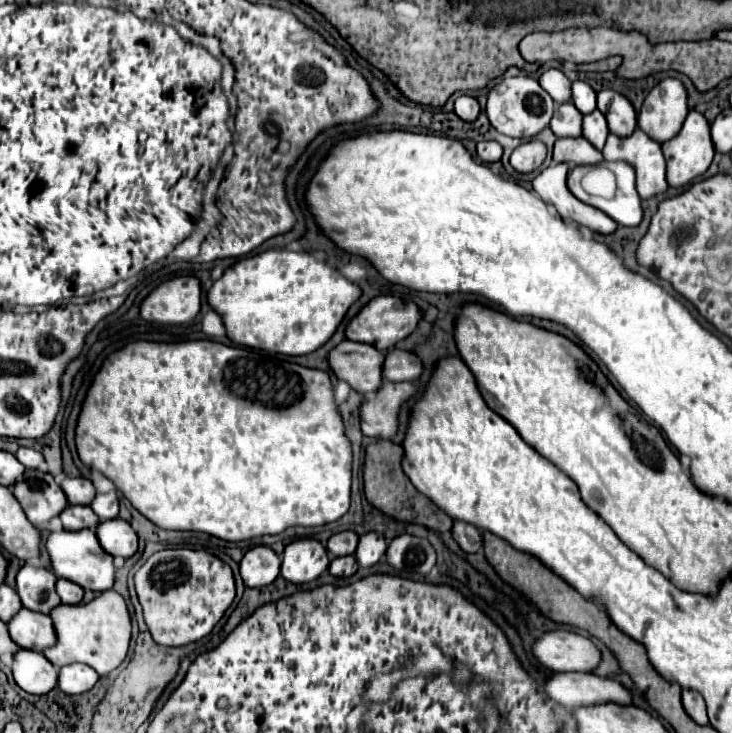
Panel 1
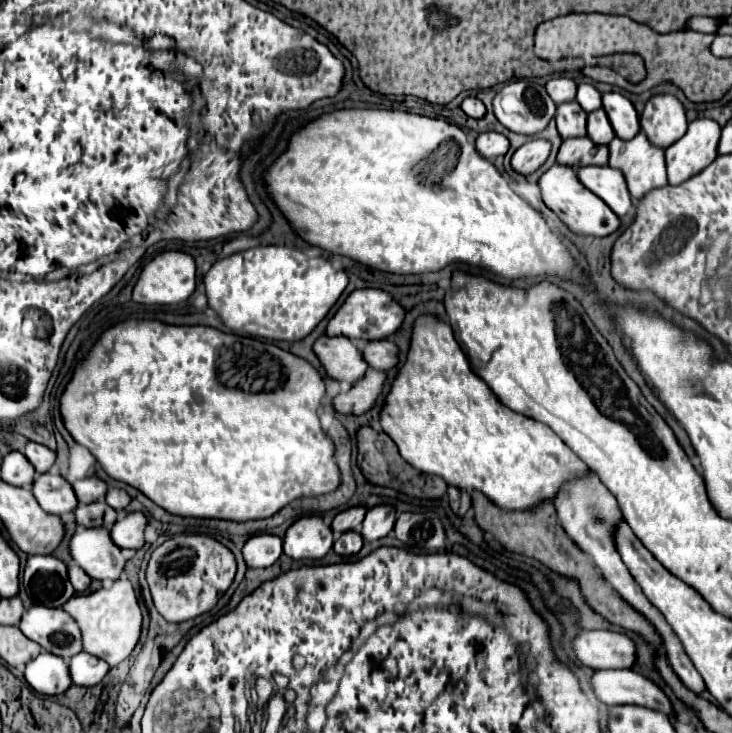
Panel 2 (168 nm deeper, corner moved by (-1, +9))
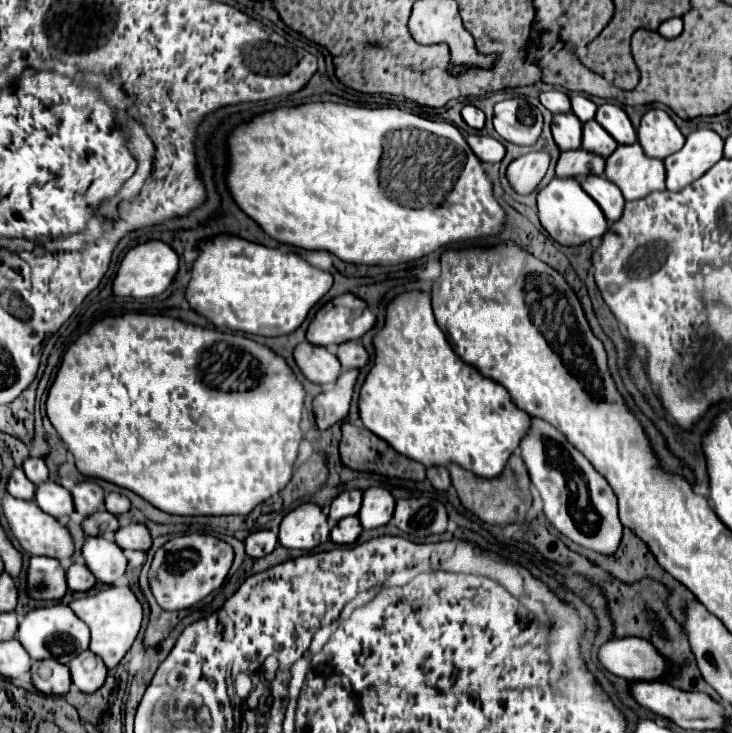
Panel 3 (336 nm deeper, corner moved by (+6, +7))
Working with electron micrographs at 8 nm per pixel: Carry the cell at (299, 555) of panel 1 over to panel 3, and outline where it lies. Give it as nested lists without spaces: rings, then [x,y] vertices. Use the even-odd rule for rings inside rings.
[[[303,504],[289,512],[279,528],[279,544],[285,548],[295,548],[295,550],[313,550],[317,544],[329,540],[329,526],[327,526],[327,516],[321,512],[319,506],[315,504]]]

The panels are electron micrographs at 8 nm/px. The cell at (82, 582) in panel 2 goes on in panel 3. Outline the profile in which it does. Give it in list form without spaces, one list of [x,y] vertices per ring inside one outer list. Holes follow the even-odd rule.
[[[71,564],[67,570],[67,586],[73,592],[87,592],[95,584],[95,576],[85,564]]]

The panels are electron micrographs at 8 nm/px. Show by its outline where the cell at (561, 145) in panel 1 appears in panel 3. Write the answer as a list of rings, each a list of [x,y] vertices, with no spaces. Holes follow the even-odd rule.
[[[583,148],[561,152],[555,172],[557,176],[581,176],[581,174],[597,174],[601,176],[605,170],[605,158],[595,156],[593,152],[585,152]]]

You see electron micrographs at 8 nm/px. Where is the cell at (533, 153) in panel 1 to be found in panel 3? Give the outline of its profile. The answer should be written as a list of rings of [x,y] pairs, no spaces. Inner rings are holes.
[[[529,152],[507,166],[507,180],[517,194],[529,194],[541,182],[549,166],[547,152]]]

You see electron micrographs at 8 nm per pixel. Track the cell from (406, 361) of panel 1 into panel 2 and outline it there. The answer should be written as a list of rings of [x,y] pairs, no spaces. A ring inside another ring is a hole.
[[[372,340],[362,346],[362,358],[370,368],[388,370],[398,364],[398,348],[392,340]]]

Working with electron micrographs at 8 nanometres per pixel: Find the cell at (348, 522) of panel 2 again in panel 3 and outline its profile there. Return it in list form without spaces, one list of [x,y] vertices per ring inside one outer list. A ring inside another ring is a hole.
[[[351,490],[351,492],[343,492],[339,494],[333,502],[331,502],[331,512],[329,512],[329,526],[333,528],[339,520],[347,518],[347,516],[355,516],[361,508],[361,492],[359,490]]]

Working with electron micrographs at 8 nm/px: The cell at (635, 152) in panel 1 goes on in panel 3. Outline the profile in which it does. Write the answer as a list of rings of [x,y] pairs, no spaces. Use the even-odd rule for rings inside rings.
[[[639,142],[617,146],[607,158],[605,176],[619,186],[625,200],[639,200],[655,190],[665,190],[663,162],[647,158]]]

